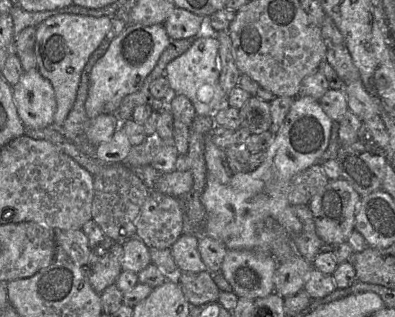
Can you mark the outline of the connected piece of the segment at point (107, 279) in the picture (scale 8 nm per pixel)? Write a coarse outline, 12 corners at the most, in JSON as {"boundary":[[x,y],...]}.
{"boundary":[[106,238],[92,249],[87,279],[98,294],[122,272],[122,244]]}

